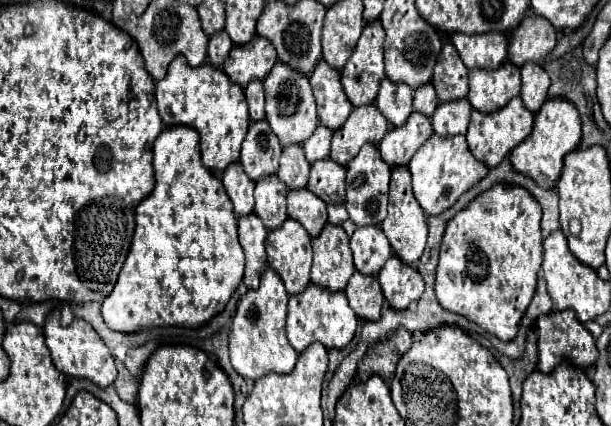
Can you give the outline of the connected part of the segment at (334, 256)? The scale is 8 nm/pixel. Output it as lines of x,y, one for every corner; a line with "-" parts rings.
328,223
322,233
312,239
312,251
312,283
328,287
330,291
342,291
356,271
346,231
340,225

